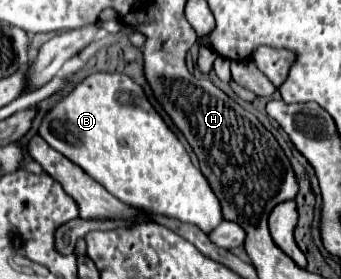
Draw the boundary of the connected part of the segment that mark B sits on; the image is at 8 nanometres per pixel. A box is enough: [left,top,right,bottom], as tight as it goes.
[39,72,223,234]

